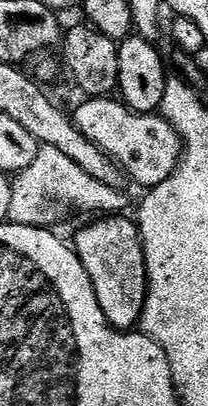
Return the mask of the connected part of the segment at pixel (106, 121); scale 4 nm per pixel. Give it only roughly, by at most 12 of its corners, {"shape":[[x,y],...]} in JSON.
{"shape":[[96,96],[75,129],[143,190],[179,165],[159,114]]}

